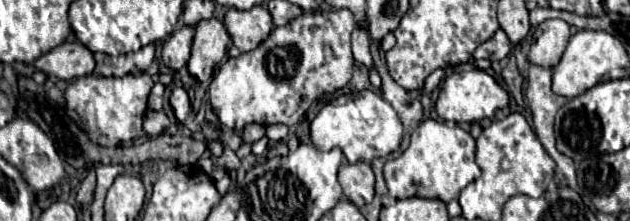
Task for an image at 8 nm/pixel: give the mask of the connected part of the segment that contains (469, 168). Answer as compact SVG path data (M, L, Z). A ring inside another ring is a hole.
M433 119L421 121L421 125L411 133L411 143L403 155L385 163L383 175L389 195L395 199L423 197L449 203L451 199L459 197L461 189L467 183L475 181L481 175L481 169L475 163L475 139L469 131L457 125Z

